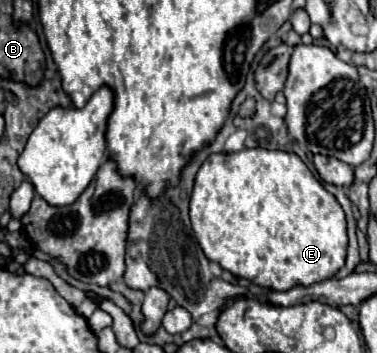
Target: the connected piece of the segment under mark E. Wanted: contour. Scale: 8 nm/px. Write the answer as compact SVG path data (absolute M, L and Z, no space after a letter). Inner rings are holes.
M243 149L237 153L209 155L197 173L189 215L197 243L209 261L265 289L289 291L297 285L309 287L335 277L345 265L349 243L345 213L337 199L313 177L309 167L295 153Z

